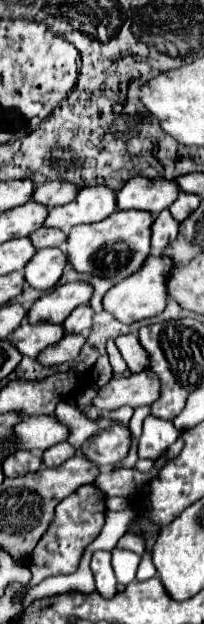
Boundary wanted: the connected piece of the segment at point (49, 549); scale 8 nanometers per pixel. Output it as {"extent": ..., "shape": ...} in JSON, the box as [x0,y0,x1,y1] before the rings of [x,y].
{"extent":[17,484,105,601],"shape":[[[95,484],[81,486],[71,496],[61,500],[55,508],[55,516],[53,516],[45,536],[39,540],[39,544],[35,546],[35,550],[31,554],[29,568],[31,568],[32,578],[28,584],[23,585],[17,601],[21,601],[24,593],[39,584],[45,577],[73,574],[79,566],[79,560],[81,560],[85,548],[99,536],[103,524],[105,524],[105,494]]]}

